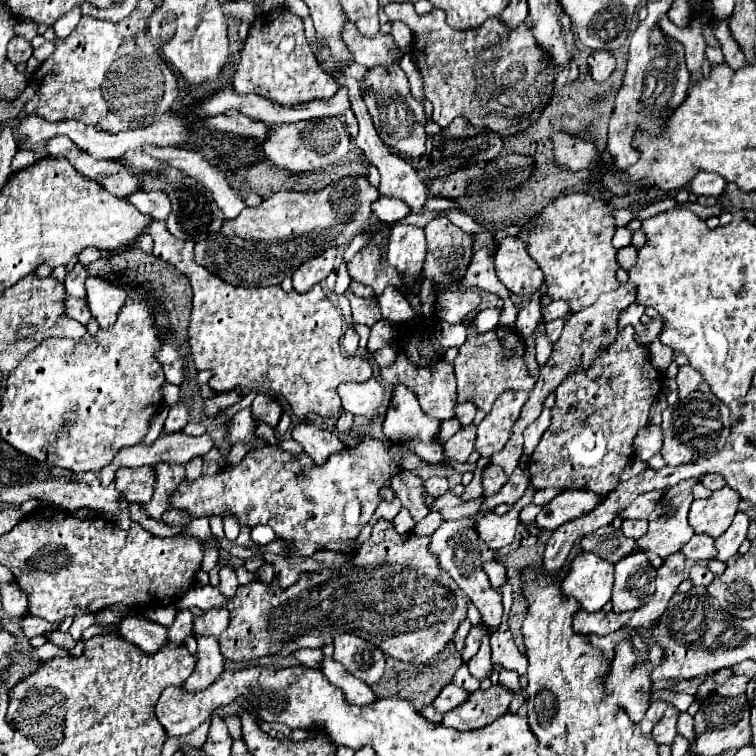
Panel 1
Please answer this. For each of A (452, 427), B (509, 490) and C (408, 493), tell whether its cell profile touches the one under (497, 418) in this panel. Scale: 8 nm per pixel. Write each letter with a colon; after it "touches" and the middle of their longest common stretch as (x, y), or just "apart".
A: apart
B: apart
C: apart

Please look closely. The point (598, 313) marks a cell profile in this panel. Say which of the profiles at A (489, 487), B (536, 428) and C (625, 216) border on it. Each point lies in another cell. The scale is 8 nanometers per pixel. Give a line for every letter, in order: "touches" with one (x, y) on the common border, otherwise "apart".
A: touches (502, 468)
B: touches (524, 431)
C: apart

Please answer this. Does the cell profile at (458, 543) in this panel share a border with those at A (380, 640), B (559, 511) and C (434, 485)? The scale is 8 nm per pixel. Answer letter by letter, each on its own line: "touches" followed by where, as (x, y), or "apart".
A: touches (445, 570)
B: apart
C: apart

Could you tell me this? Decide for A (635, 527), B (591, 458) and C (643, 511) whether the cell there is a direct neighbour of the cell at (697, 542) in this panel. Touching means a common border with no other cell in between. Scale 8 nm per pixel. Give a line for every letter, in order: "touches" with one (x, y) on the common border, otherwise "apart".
A: apart
B: apart
C: apart

